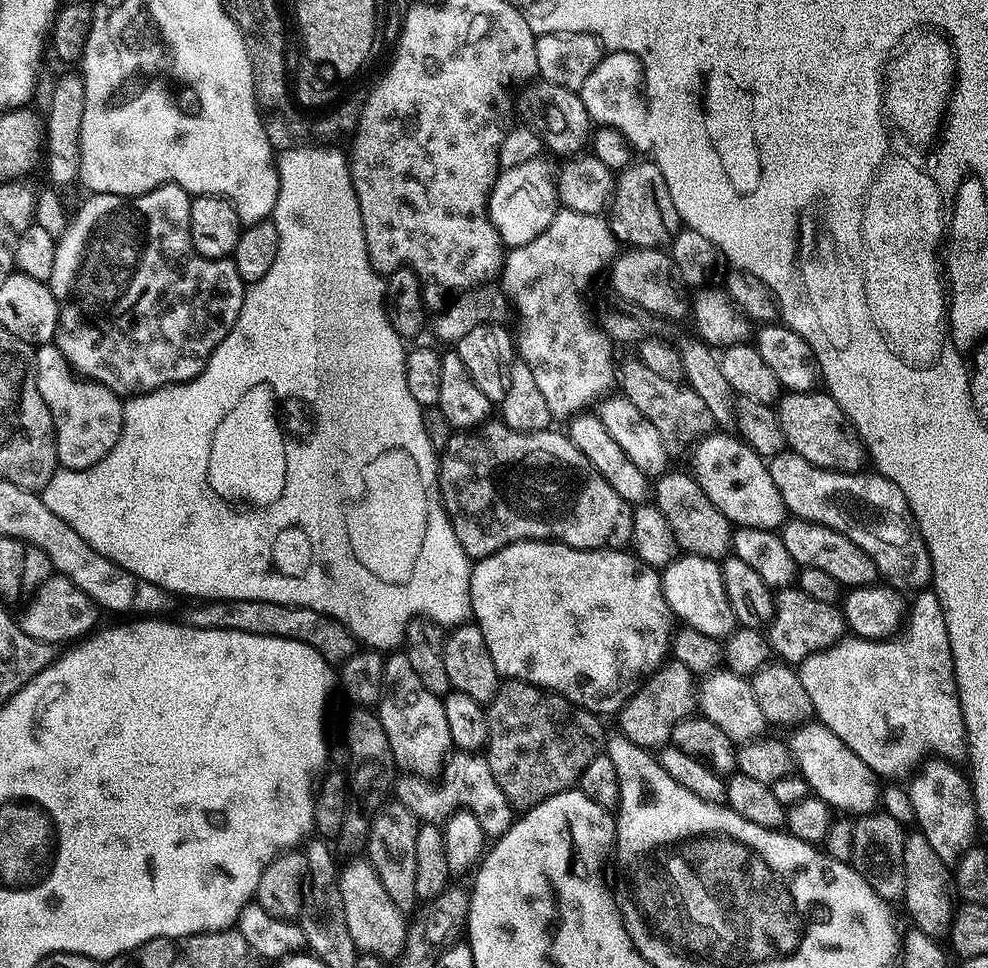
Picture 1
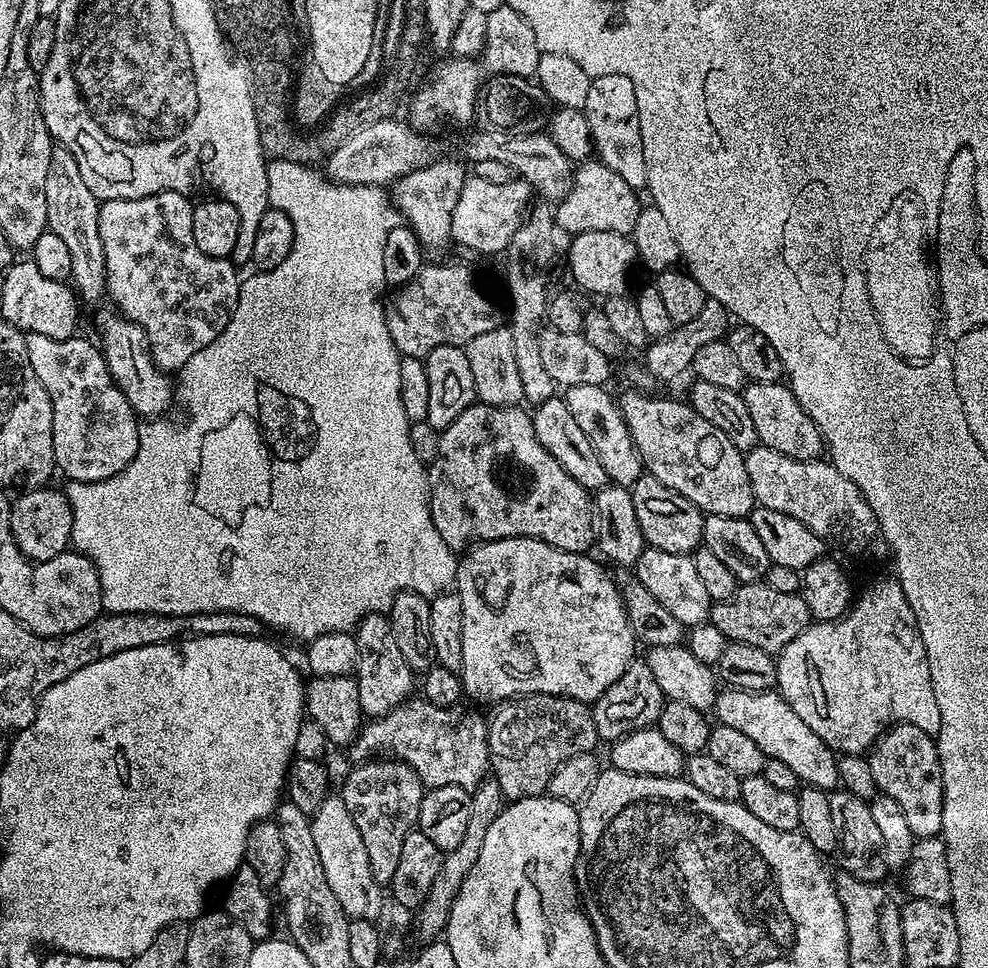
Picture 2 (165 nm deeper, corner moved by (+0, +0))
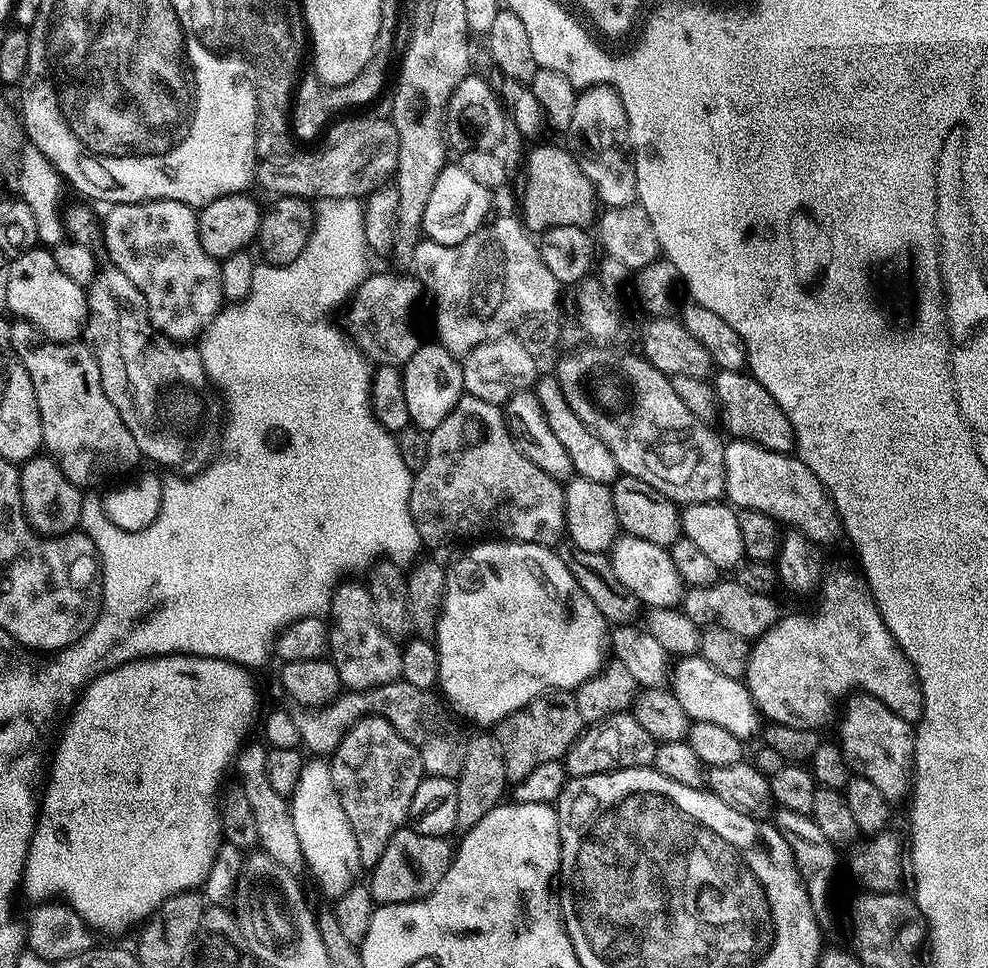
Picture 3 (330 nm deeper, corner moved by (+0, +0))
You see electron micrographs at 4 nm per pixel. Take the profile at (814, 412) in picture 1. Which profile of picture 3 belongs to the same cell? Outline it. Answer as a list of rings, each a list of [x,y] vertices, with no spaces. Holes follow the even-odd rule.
[[[720,370],[715,373],[715,376],[714,391],[716,393],[718,420],[719,423],[724,423],[725,430],[729,432],[727,434],[729,437],[737,440],[749,440],[766,450],[774,450],[775,452],[791,453],[795,449],[796,439],[794,438],[794,430],[790,426],[790,418],[786,418],[786,414],[782,414],[782,406],[778,406],[778,402],[774,402],[774,398],[770,398],[766,386],[759,384],[751,374],[744,370],[739,372]]]

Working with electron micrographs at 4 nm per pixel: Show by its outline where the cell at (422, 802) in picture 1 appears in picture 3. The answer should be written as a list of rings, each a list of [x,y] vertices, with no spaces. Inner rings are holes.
[[[402,679],[367,690],[344,690],[320,708],[300,706],[291,715],[300,735],[300,744],[309,753],[312,751],[312,754],[320,758],[333,752],[356,720],[370,715],[381,716],[390,721],[394,730],[398,730],[398,734],[402,734],[402,738],[406,738],[406,742],[410,742],[410,746],[418,750],[425,773],[429,776],[455,778],[460,775],[462,762],[466,758],[466,735],[455,724],[457,721],[453,713],[445,707],[441,697],[435,691],[410,686],[410,682]]]

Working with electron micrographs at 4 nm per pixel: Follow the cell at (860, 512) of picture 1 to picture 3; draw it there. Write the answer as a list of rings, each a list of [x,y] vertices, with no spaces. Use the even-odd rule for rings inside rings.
[[[729,439],[724,445],[724,496],[727,503],[737,509],[758,510],[781,525],[788,524],[784,526],[806,534],[817,546],[825,546],[824,544],[830,543],[831,540],[841,539],[840,516],[828,497],[828,491],[818,482],[814,470],[810,470],[810,466],[803,464],[795,454],[766,450],[749,440]]]

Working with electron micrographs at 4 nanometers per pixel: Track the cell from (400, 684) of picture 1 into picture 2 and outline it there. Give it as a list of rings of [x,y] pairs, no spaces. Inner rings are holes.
[[[375,612],[363,616],[354,629],[354,635],[358,642],[358,658],[354,673],[358,686],[358,702],[365,717],[385,716],[387,712],[405,703],[413,695],[413,670],[410,666],[406,666],[406,658],[402,658],[401,652],[398,651],[398,642],[394,639],[394,630],[387,615]]]

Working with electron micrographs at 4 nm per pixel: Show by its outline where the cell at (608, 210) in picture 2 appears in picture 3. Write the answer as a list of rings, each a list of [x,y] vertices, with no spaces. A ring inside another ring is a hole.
[[[540,144],[537,148],[528,148],[527,154],[524,160],[524,193],[520,196],[518,216],[529,233],[539,234],[554,226],[591,225],[598,212],[596,192],[567,147]]]

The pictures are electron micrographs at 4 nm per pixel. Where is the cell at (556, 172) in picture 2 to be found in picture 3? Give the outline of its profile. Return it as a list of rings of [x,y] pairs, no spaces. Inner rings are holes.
[[[350,116],[345,117],[344,121],[331,127],[332,145],[322,154],[310,152],[308,154],[291,153],[287,156],[272,156],[261,159],[254,173],[255,183],[271,197],[279,198],[298,197],[309,202],[319,202],[330,198],[354,197],[361,199],[375,188],[385,183],[389,176],[395,171],[397,164],[397,150],[399,146],[397,132],[389,119],[384,120],[356,120],[353,122]]]

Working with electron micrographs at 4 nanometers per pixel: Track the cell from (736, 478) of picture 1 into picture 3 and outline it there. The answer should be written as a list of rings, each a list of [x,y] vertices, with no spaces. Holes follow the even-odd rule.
[[[588,342],[585,343],[585,348],[572,348],[568,353],[565,354],[564,357],[561,358],[560,361],[556,364],[556,369],[554,369],[554,375],[556,381],[558,382],[558,386],[562,390],[562,394],[566,398],[566,402],[570,406],[570,410],[574,410],[574,414],[578,414],[578,418],[586,425],[589,430],[593,432],[598,438],[602,440],[606,444],[606,450],[610,450],[610,454],[614,456],[614,462],[618,462],[618,466],[620,467],[621,473],[625,476],[633,476],[634,478],[638,478],[642,482],[646,482],[646,486],[654,486],[654,490],[658,490],[662,494],[666,494],[666,498],[670,498],[677,506],[683,506],[686,504],[697,504],[698,502],[710,502],[711,500],[720,500],[721,497],[724,496],[724,445],[725,441],[723,439],[719,440],[716,437],[716,432],[712,429],[712,426],[709,426],[705,421],[699,420],[698,418],[694,418],[694,414],[690,414],[690,410],[686,410],[686,405],[682,402],[682,398],[678,398],[678,394],[674,394],[674,386],[672,385],[671,379],[665,376],[663,372],[660,372],[653,366],[648,360],[644,359],[643,355],[637,354],[635,351],[632,352],[619,352],[616,348],[608,348],[612,346],[605,346],[600,342]]]

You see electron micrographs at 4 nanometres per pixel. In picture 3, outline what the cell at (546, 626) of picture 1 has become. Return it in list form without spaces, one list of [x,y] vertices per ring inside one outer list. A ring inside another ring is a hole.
[[[500,538],[493,539],[493,541],[493,544],[473,543],[469,547],[473,548],[465,556],[460,556],[452,565],[450,563],[447,565],[448,581],[444,587],[444,605],[440,608],[440,621],[436,623],[434,637],[438,650],[438,674],[440,675],[438,688],[447,707],[457,717],[465,716],[466,719],[473,720],[476,724],[489,724],[489,726],[499,724],[510,714],[524,708],[536,696],[543,696],[544,693],[553,690],[575,690],[579,684],[590,679],[595,672],[599,672],[606,660],[605,618],[598,610],[598,606],[594,606],[594,602],[590,602],[590,598],[586,598],[586,590],[582,590],[578,586],[574,574],[570,574],[570,570],[566,570],[566,562],[562,562],[559,551],[542,544],[505,542]]]

